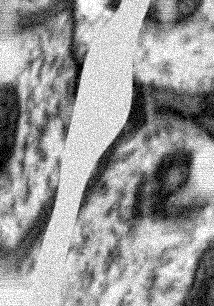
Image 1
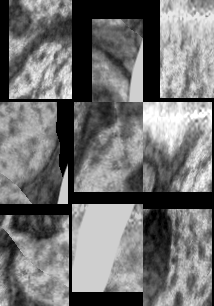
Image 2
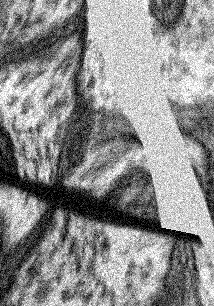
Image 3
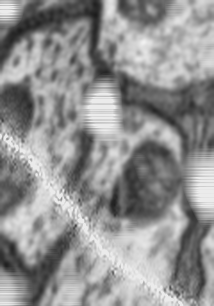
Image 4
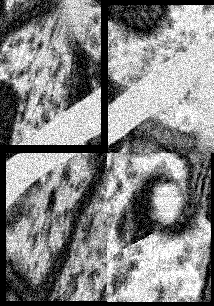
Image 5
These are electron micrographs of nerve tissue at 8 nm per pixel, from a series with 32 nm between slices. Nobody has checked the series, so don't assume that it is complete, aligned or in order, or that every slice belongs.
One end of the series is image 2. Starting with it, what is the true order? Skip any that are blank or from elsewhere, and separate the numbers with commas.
2, 5, 4, 3, 1

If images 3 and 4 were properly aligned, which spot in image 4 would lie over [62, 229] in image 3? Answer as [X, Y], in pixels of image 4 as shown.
[78, 251]

